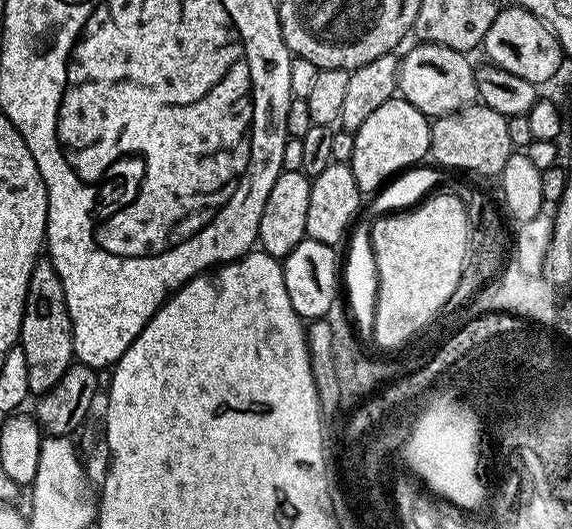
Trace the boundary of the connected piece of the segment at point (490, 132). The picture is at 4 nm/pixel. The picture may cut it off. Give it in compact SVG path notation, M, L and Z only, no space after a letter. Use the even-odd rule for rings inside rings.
M472 104L452 114L446 114L431 122L431 148L429 158L436 167L448 166L451 170L472 170L475 174L491 174L497 176L505 168L505 160L513 153L509 140L508 118L501 112L493 112L493 108L482 104Z

